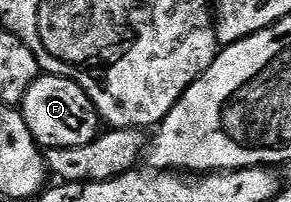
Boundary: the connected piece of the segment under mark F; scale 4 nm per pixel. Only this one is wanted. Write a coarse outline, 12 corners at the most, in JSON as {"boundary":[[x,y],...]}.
{"boundary":[[44,73],[18,106],[45,150],[89,145],[102,132],[94,103]]}

